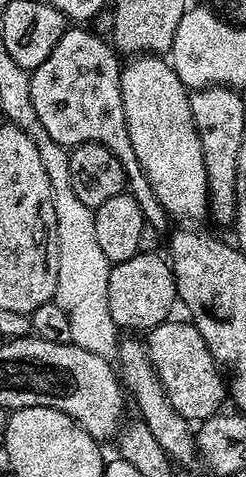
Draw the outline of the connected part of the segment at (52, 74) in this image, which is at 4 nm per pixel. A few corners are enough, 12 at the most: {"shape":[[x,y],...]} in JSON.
{"shape":[[70,26],[31,71],[35,113],[64,147],[106,146],[145,223],[170,224],[129,140],[122,64]]}

